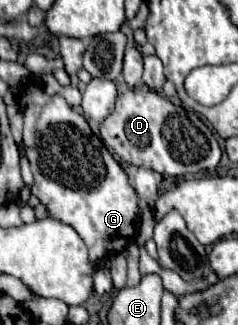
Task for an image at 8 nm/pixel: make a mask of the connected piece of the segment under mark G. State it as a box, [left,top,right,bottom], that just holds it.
[19,83,139,265]

